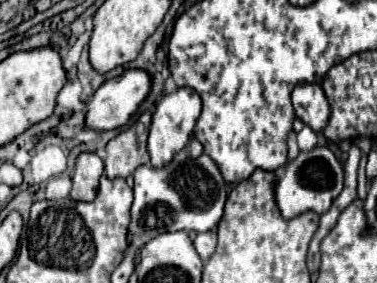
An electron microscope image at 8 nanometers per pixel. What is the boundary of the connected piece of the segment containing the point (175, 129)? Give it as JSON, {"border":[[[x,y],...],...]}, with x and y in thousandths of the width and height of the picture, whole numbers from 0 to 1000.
{"border":[[[472,311],[467,325],[430,339],[430,353],[419,360],[419,375],[403,403],[398,481],[393,481],[393,544],[398,544],[403,587],[446,580],[499,509],[504,473],[509,473],[520,424],[531,410],[531,389],[536,389],[536,353],[520,332],[520,318]]]}

